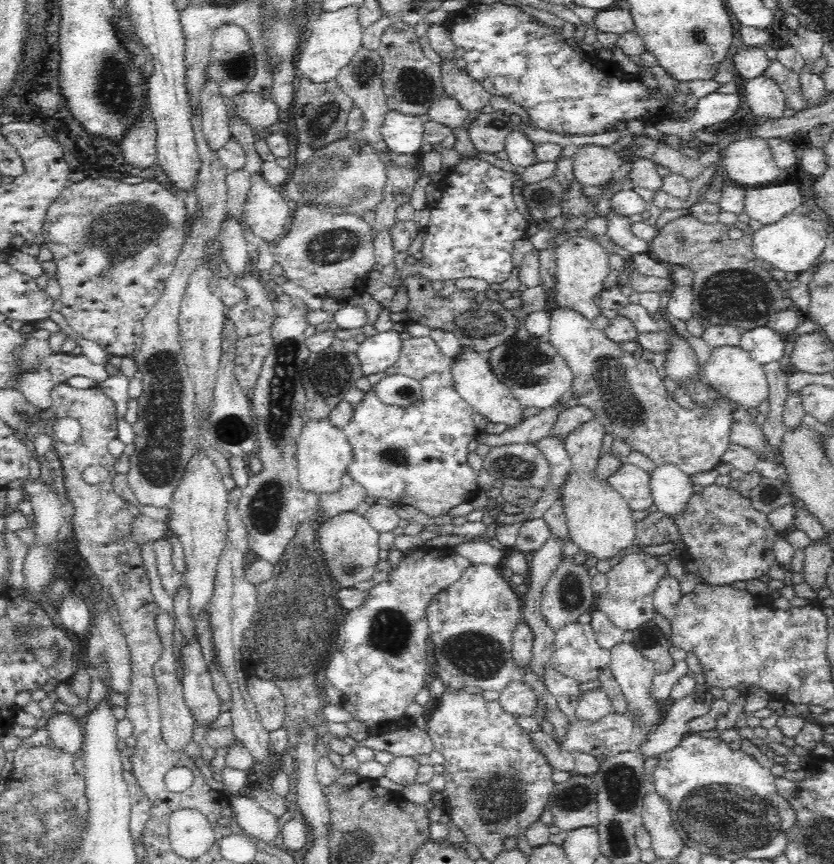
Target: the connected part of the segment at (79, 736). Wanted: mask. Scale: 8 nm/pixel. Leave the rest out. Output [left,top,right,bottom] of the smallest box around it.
[45,713,85,754]

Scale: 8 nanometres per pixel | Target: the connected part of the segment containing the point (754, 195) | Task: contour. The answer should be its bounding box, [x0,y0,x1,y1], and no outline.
[745,182,803,227]

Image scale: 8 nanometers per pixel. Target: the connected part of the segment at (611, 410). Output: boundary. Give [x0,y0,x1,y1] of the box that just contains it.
[547,306,735,477]

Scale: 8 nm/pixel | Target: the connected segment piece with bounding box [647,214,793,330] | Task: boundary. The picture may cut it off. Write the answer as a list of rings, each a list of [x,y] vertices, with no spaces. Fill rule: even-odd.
[[[690,214],[680,216],[664,227],[659,229],[658,235],[648,244],[648,254],[653,259],[664,262],[665,264],[685,264],[693,271],[693,310],[694,316],[705,319],[715,327],[730,325],[740,330],[752,330],[756,327],[766,327],[767,320],[774,313],[793,308],[793,302],[789,292],[780,287],[779,282],[774,279],[771,273],[772,265],[762,262],[762,259],[756,257],[753,251],[754,231],[748,223],[738,221],[734,228],[744,231],[744,236],[738,240],[730,239],[728,231],[732,226],[727,226],[719,221],[708,224],[695,219]],[[681,234],[685,237],[681,242],[677,236]]]

